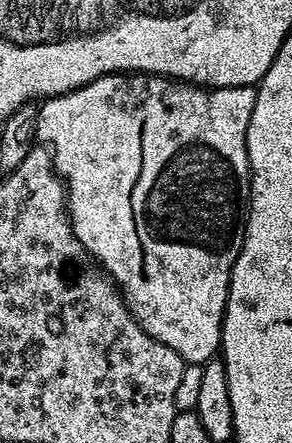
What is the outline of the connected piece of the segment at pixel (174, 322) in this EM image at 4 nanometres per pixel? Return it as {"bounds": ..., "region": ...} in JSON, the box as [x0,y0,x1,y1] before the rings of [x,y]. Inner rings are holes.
{"bounds":[35,73,255,365],"region":[[[120,73],[117,75],[103,75],[100,79],[94,79],[92,83],[87,83],[84,87],[73,89],[64,95],[53,95],[50,99],[44,99],[38,104],[39,115],[35,118],[35,137],[40,144],[46,145],[53,149],[53,158],[55,161],[55,172],[59,174],[59,178],[65,181],[65,190],[67,193],[67,210],[71,221],[71,227],[74,235],[81,241],[88,255],[93,258],[103,270],[111,276],[116,286],[122,291],[122,296],[127,303],[127,307],[131,310],[131,315],[138,321],[142,328],[155,340],[161,341],[162,344],[168,345],[173,349],[186,364],[201,365],[211,358],[214,358],[220,350],[222,344],[222,324],[224,317],[224,309],[228,299],[228,287],[231,280],[231,270],[235,264],[236,257],[241,253],[241,245],[245,234],[245,219],[247,209],[251,205],[251,166],[247,160],[247,130],[249,129],[249,117],[253,113],[253,105],[255,104],[254,86],[249,87],[200,87],[184,83],[178,79],[169,79],[165,75],[145,75],[142,73]]]}

